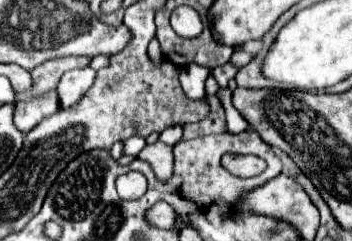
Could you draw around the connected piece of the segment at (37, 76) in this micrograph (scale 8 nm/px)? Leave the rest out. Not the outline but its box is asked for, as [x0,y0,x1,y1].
[16,56,92,100]

